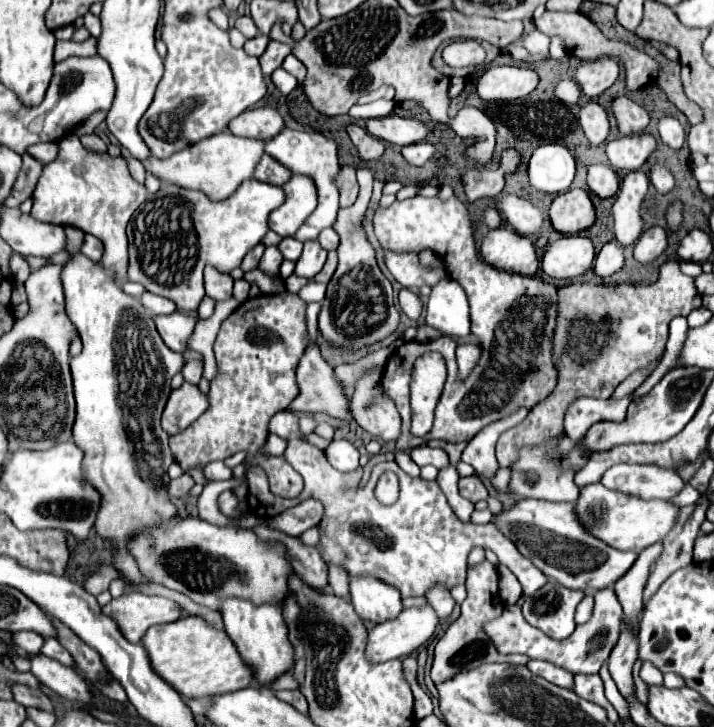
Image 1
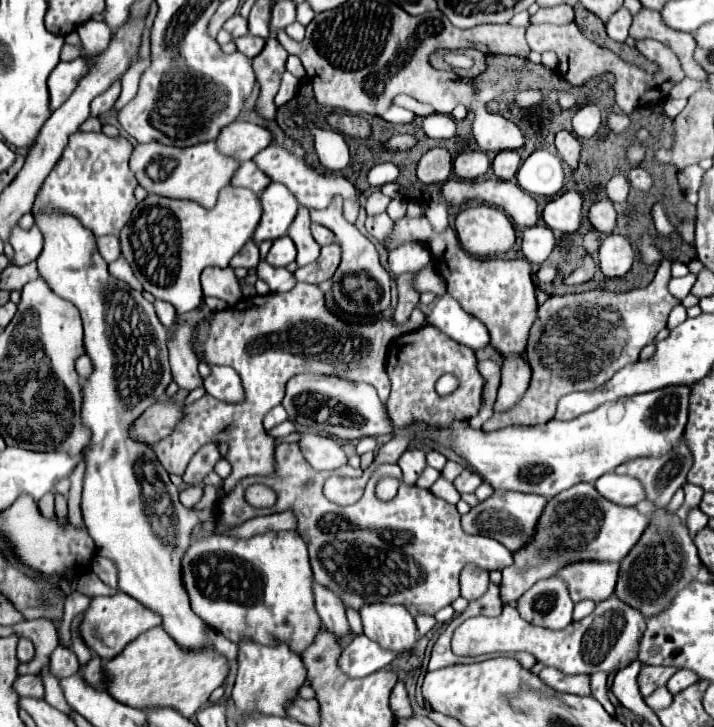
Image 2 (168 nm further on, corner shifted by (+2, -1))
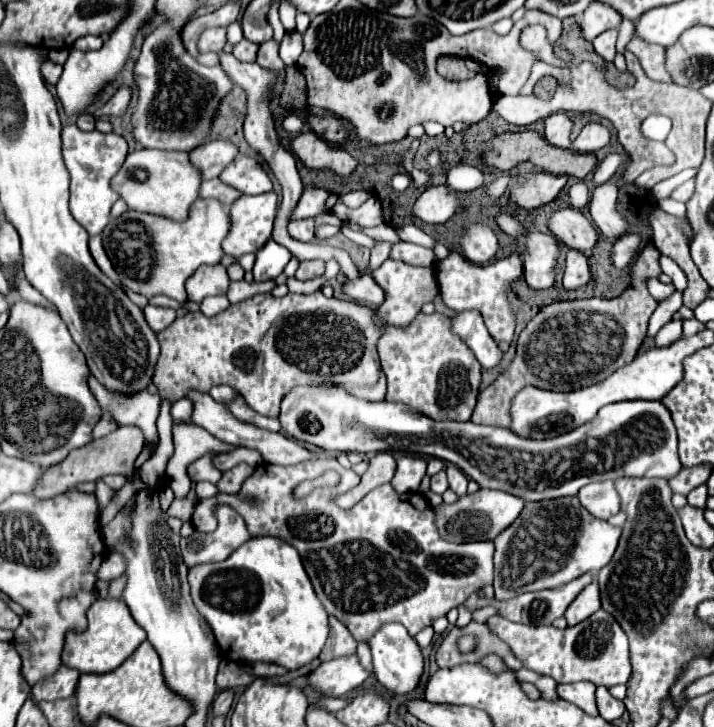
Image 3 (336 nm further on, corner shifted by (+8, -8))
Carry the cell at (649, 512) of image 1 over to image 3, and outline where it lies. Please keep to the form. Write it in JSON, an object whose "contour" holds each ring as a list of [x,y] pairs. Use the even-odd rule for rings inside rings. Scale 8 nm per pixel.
{"contour":[[[576,495],[564,497],[564,499],[548,499],[540,503],[526,503],[520,517],[506,531],[502,531],[494,541],[496,545],[496,555],[494,555],[496,599],[508,601],[528,591],[542,591],[542,589],[558,587],[584,573],[598,573],[606,563],[610,563],[620,541],[620,531],[622,527],[614,527],[602,519],[596,519],[592,513],[588,513],[578,503]]]}

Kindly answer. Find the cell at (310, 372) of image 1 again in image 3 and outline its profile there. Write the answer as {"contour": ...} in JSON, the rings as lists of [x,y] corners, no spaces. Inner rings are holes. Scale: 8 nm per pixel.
{"contour":[[[296,387],[292,389],[280,405],[282,429],[296,441],[306,441],[318,445],[326,451],[358,451],[358,453],[378,453],[378,451],[402,451],[402,453],[422,453],[450,461],[458,465],[472,481],[484,489],[500,489],[510,495],[522,497],[524,501],[544,501],[566,495],[576,495],[580,487],[594,481],[616,481],[618,477],[644,477],[644,465],[648,465],[648,477],[668,477],[678,475],[682,469],[678,459],[678,439],[672,415],[662,401],[620,401],[602,407],[596,417],[574,431],[552,439],[524,439],[510,429],[474,425],[472,421],[432,421],[430,417],[412,411],[408,405],[388,403],[388,401],[366,401],[348,395],[344,387]]]}

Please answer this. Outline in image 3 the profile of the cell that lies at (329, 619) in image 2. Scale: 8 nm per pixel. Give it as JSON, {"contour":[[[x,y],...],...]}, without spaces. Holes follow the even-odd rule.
{"contour":[[[330,617],[330,637],[320,653],[320,661],[352,655],[354,651],[356,651],[356,641],[352,639],[348,627],[344,627],[344,623],[340,623],[336,617]]]}

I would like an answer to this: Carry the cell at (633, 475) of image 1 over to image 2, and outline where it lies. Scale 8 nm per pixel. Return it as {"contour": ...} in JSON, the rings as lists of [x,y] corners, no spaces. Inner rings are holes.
{"contour":[[[614,472],[598,478],[594,482],[596,490],[610,502],[618,506],[634,506],[636,502],[644,500],[642,496],[642,484],[630,476],[618,476]]]}

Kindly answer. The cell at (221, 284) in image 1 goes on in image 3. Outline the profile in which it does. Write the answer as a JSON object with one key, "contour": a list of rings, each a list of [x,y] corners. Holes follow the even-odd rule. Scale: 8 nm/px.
{"contour":[[[204,265],[200,267],[186,283],[188,299],[200,303],[208,295],[226,295],[230,287],[230,277],[224,267],[218,265]]]}

